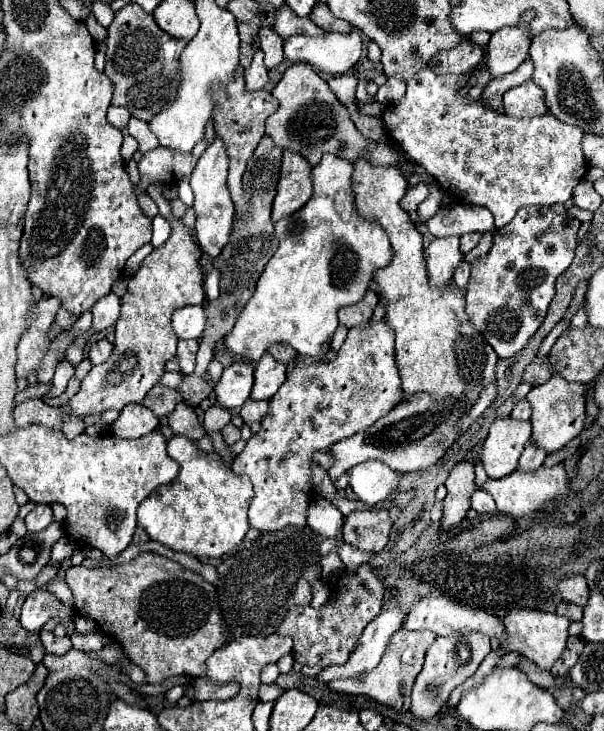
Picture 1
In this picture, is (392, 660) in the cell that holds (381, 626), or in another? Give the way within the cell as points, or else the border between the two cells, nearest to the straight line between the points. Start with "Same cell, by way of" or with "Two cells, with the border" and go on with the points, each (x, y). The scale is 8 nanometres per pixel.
Two cells, with the border (328, 683), (349, 678), (353, 679), (376, 668), (385, 653), (385, 648), (391, 636), (402, 627)

